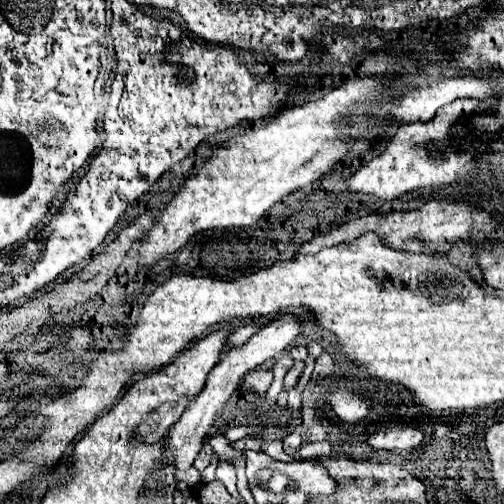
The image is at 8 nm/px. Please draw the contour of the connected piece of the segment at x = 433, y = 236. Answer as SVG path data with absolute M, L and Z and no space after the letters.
M430 201L426 203L422 209L418 211L410 211L410 213L388 213L388 215L368 215L356 221L350 221L346 225L342 225L338 231L332 231L328 235L316 235L310 241L304 241L300 251L302 255L314 255L324 247L332 247L344 241L354 241L358 239L362 233L376 233L380 235L380 239L384 243L388 243L388 247L392 249L400 249L400 251L410 251L410 253L448 253L458 241L468 239L468 237L476 237L476 239L486 239L488 243L496 243L492 239L492 233L498 233L500 225L492 221L492 215L468 205L468 203L438 203L438 201Z

